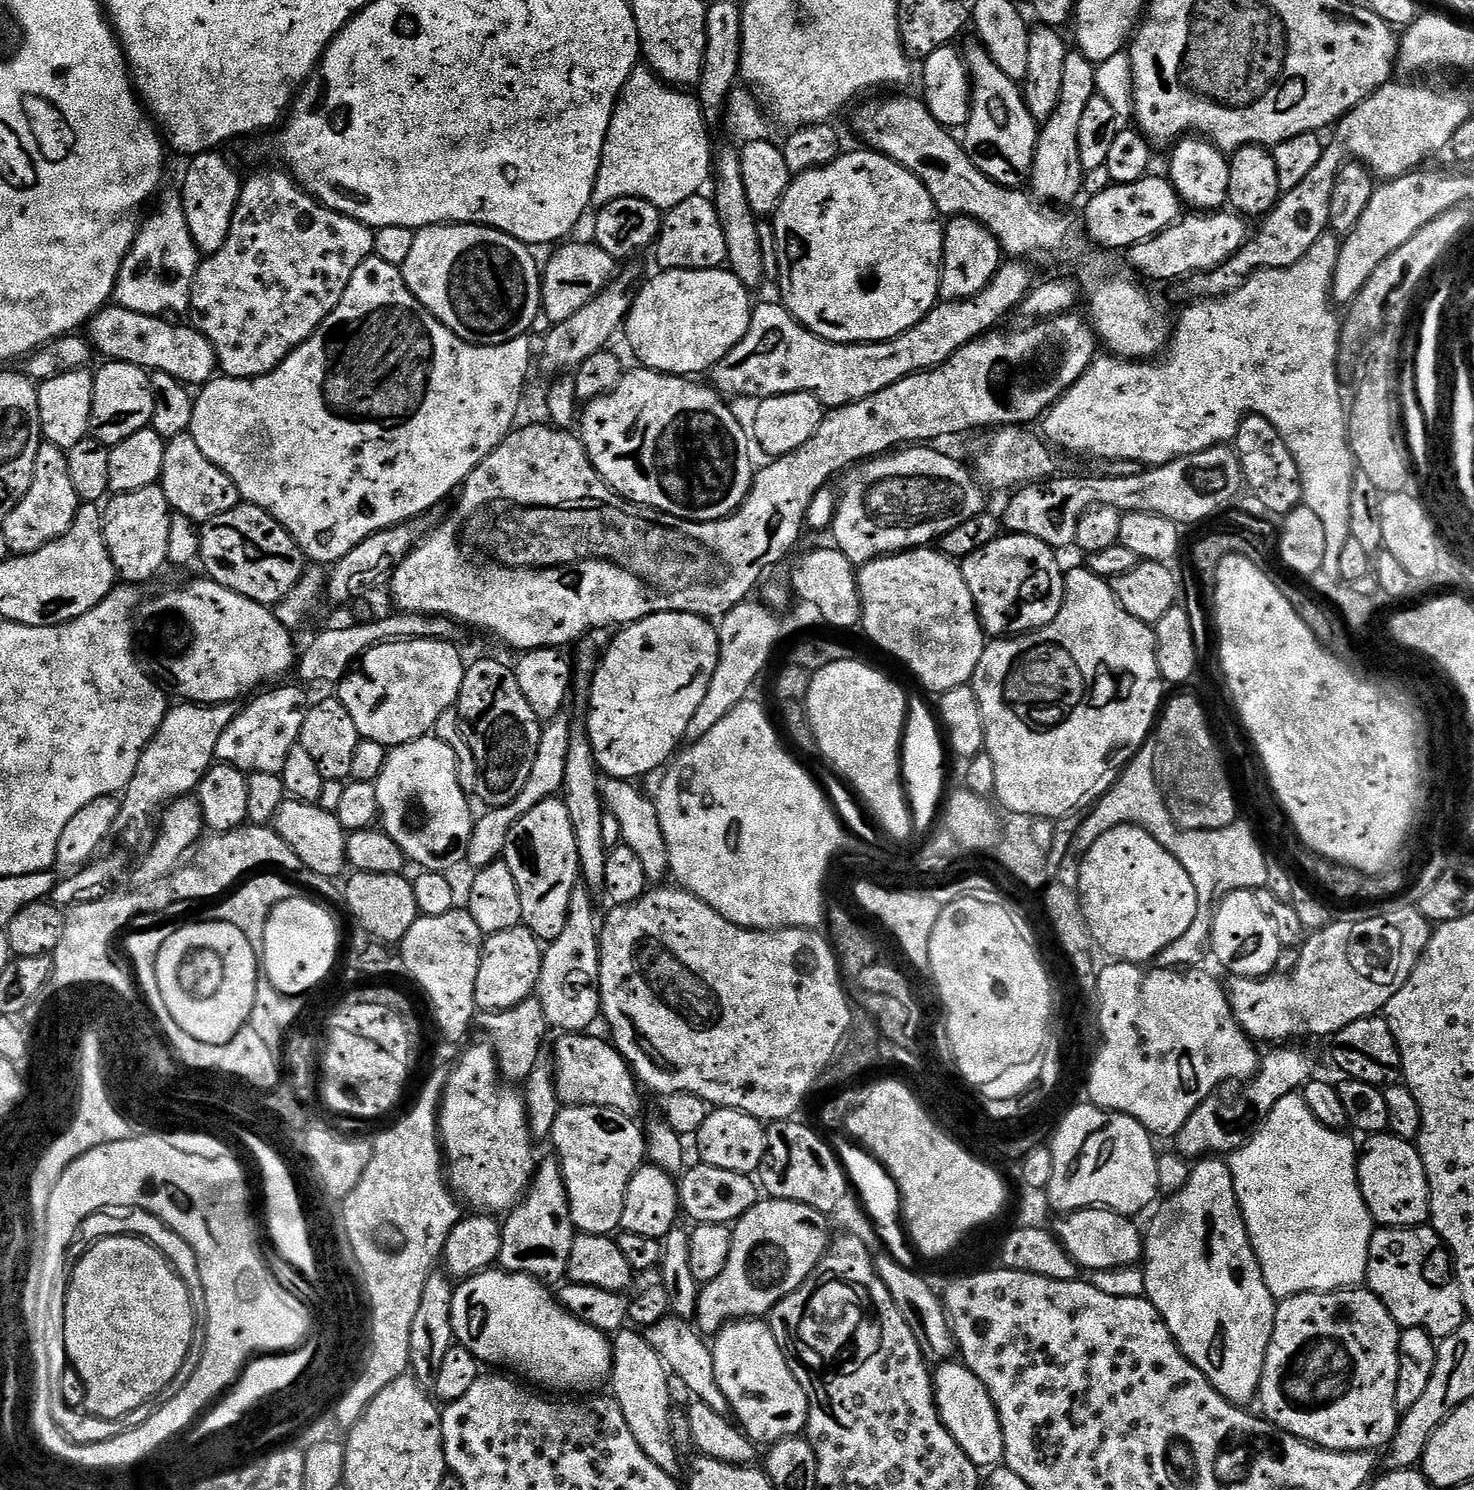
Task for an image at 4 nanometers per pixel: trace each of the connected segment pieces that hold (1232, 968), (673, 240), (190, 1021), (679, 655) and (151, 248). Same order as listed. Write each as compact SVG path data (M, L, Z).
M1232 890L1217 903L1212 913L1210 952L1216 955L1217 962L1226 971L1232 972L1228 974L1233 977L1244 976L1248 980L1273 975L1281 947L1278 930L1274 930L1274 922L1262 914L1254 891Z
M704 194L692 196L678 206L663 213L660 222L660 237L656 239L654 253L661 269L706 270L724 268L728 263L728 247L718 210L711 199Z
M188 922L188 925L177 927L174 934L170 934L169 940L158 950L158 990L162 990L162 1002L166 1002L166 1010L174 1017L174 1025L180 1032L190 1034L190 1038L198 1038L198 1042L207 1044L228 1044L241 1030L246 1027L251 1018L251 1012L255 1008L256 984L262 977L261 965L258 963L258 955L251 946L248 936L238 926L218 922Z
M663 612L642 618L637 624L629 624L617 631L620 633L613 638L604 661L601 664L599 661L591 679L592 697L588 700L586 723L596 766L605 777L636 782L639 776L655 768L663 769L677 755L688 735L690 718L694 718L702 698L706 698L710 678L714 678L714 670L718 666L720 634L708 624L711 623L702 616Z
M179 191L166 192L159 197L156 213L141 223L136 241L132 243L116 279L115 303L147 316L163 317L172 311L189 311L192 287L196 285L196 272L202 259L186 220L183 195Z

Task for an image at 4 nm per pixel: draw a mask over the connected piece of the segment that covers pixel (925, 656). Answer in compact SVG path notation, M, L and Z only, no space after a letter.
M932 546L922 548L912 548L909 552L897 552L894 556L879 556L877 560L872 560L859 569L858 579L860 581L860 601L862 602L862 629L884 652L889 652L896 660L901 660L933 694L939 694L946 690L954 690L958 686L969 683L978 670L978 662L984 653L986 643L986 633L984 627L980 625L980 615L976 613L976 603L970 594L970 586L966 586L966 578L962 574L960 564L953 560L951 556L944 555L943 552Z

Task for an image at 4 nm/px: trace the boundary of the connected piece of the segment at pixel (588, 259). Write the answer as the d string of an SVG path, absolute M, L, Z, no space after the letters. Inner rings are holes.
M589 242L589 244L568 243L561 243L555 249L557 252L549 258L548 265L545 263L542 268L542 279L540 281L542 312L545 317L549 316L549 321L552 324L561 324L562 322L566 322L566 318L570 318L570 314L578 314L578 310L582 310L582 306L586 306L591 302L611 282L612 277L618 271L618 261L610 254L606 254L606 250L602 250L599 244L595 242Z

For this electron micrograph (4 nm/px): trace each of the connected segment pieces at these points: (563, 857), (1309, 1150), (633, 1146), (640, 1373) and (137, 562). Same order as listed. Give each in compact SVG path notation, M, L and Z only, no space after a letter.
M563 799L538 802L534 810L522 814L506 838L502 862L518 882L518 898L522 898L522 924L542 942L550 942L566 927L570 900L581 883L578 842L570 823L570 810Z
M1293 1094L1282 1098L1282 1102L1278 1102L1278 1106L1274 1106L1274 1110L1264 1119L1264 1123L1253 1132L1247 1144L1244 1144L1237 1152L1231 1153L1227 1157L1226 1163L1232 1175L1240 1209L1244 1215L1248 1237L1252 1243L1254 1254L1262 1266L1262 1278L1272 1292L1272 1296L1277 1300L1288 1299L1304 1292L1350 1290L1354 1287L1359 1287L1367 1279L1370 1242L1376 1226L1369 1208L1366 1206L1365 1199L1362 1198L1360 1181L1356 1179L1358 1148L1356 1152L1355 1142L1344 1135L1348 1134L1335 1128L1322 1126L1322 1122L1318 1122L1318 1118L1314 1118L1314 1114L1310 1114L1310 1106L1306 1106L1303 1095Z
M593 1104L561 1107L558 1118L554 1118L550 1144L556 1147L554 1156L564 1175L577 1233L611 1237L612 1231L620 1228L628 1187L646 1160L646 1132L636 1123L618 1110Z
M621 1330L615 1333L612 1346L611 1395L622 1406L626 1414L626 1426L638 1441L638 1446L664 1472L676 1474L680 1468L678 1445L672 1431L672 1388L668 1385L670 1372L662 1357L654 1350L644 1334Z
M153 486L121 492L113 495L107 504L103 509L104 537L119 579L133 586L144 586L160 567L168 564L170 522L174 513L164 489Z

